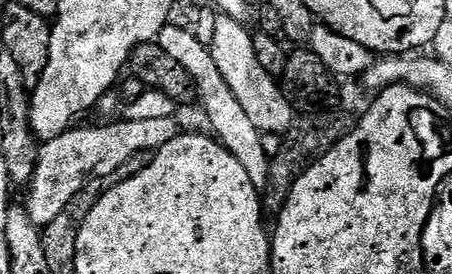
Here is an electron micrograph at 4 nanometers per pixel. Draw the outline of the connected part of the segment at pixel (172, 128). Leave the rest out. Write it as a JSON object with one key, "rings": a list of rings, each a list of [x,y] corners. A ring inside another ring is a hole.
{"rings":[[[175,117],[169,119],[116,119],[112,125],[91,125],[88,129],[72,127],[61,135],[39,145],[39,158],[29,184],[26,186],[25,208],[29,219],[40,227],[53,223],[65,203],[73,199],[82,189],[96,179],[108,179],[126,161],[134,159],[138,153],[154,154],[165,143],[179,136],[181,126]]]}

